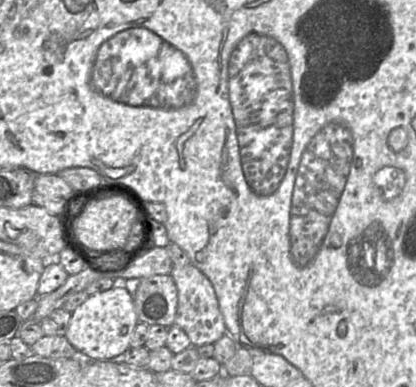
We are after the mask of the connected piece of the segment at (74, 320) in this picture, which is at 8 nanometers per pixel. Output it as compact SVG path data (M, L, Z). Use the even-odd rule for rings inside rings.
M113 287L90 295L72 313L65 337L87 360L111 360L130 348L133 332L139 323L133 296L124 287Z

